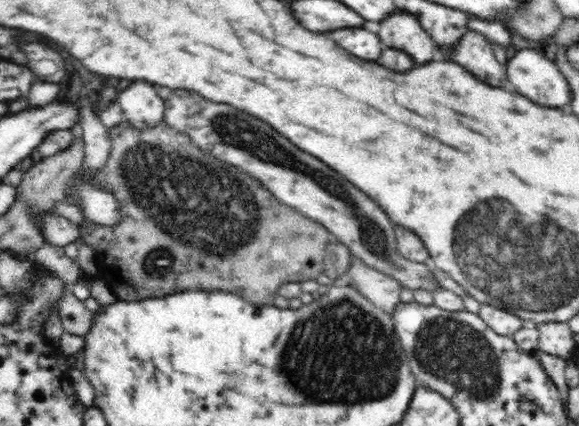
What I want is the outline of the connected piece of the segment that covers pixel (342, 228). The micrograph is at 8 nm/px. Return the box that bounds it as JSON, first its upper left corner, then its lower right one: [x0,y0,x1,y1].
[163,89,441,292]

